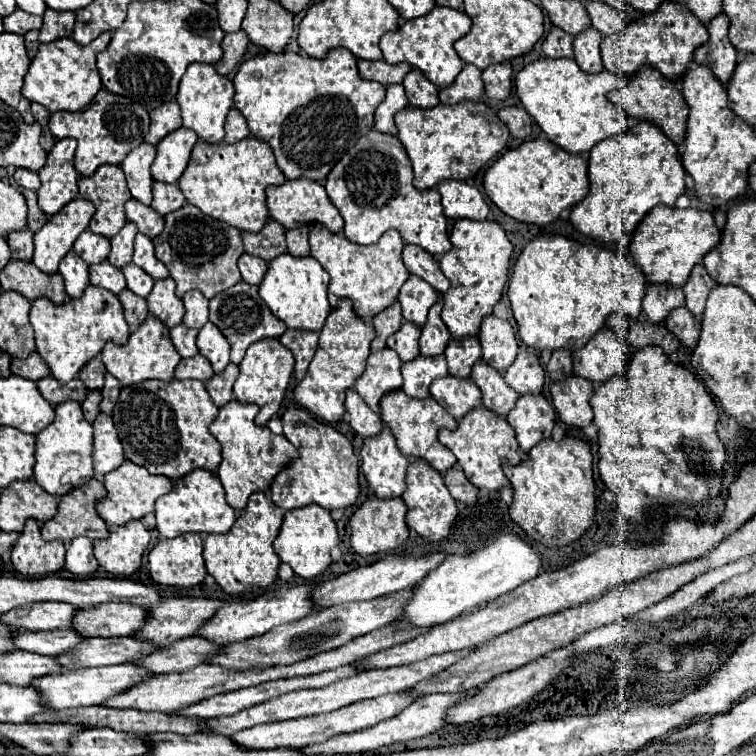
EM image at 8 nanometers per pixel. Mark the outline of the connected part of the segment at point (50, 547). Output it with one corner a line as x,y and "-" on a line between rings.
29,519
11,551
11,561
25,577
51,575
61,571
65,565
65,545
43,541
39,523

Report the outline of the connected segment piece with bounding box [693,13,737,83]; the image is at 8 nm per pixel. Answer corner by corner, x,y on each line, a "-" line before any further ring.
717,15
709,23
709,41
695,51
695,63
707,65
721,83
727,83
737,65
737,51
727,37
727,15

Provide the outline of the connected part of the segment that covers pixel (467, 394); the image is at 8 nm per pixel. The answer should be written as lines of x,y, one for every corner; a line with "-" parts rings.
451,375
435,379
431,385
431,397
457,421
469,411
481,407
481,391
471,379
455,379

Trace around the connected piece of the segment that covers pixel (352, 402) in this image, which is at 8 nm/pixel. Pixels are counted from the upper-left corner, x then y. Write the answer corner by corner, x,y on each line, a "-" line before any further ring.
355,389
347,391
347,401
345,401
345,409
349,413
349,425
353,427
353,431
363,437
363,439
369,439
369,437
375,437
381,433
383,429
383,423
381,423
381,417
377,413
373,413
365,403
363,399
359,397
359,393

